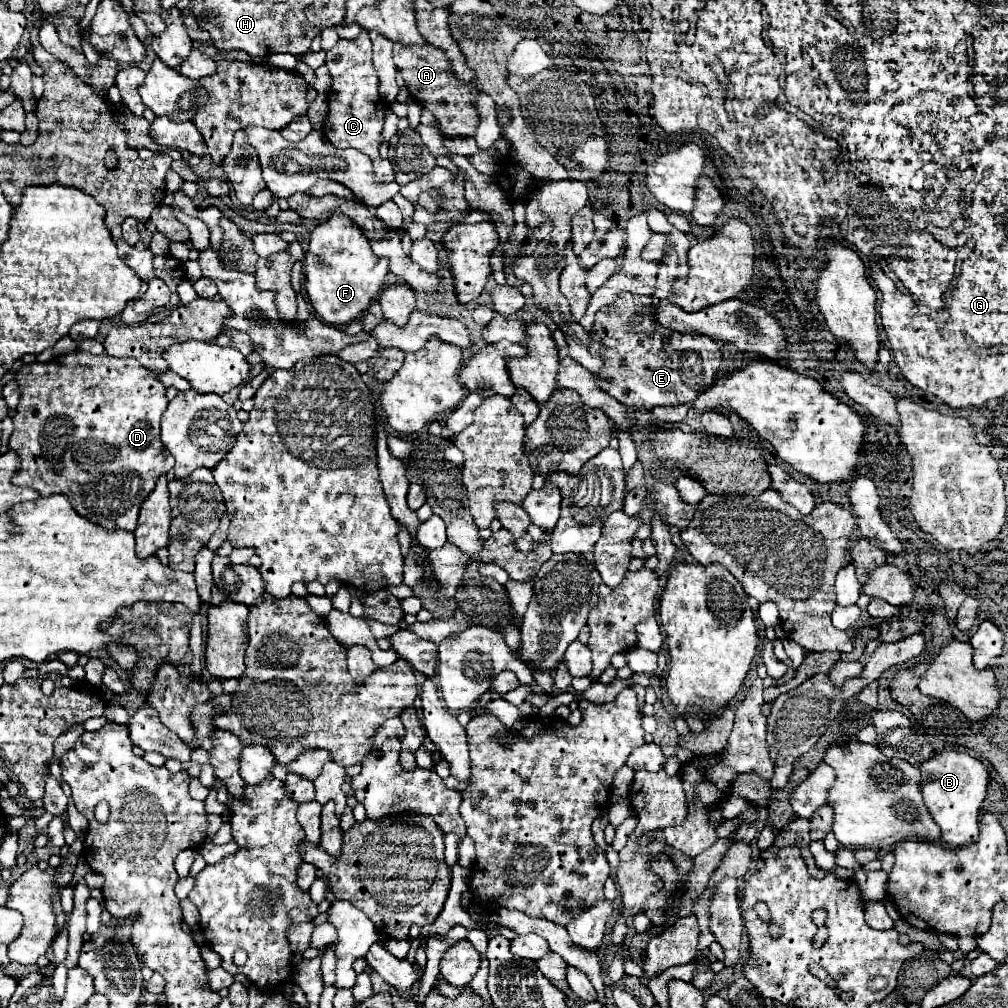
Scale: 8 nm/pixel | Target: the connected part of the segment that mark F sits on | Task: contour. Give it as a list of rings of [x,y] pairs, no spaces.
[[[334,212],[318,224],[310,234],[308,252],[304,258],[304,290],[314,306],[314,312],[328,324],[344,326],[360,316],[382,290],[388,274],[388,258],[378,258],[364,232],[356,228],[348,216]]]

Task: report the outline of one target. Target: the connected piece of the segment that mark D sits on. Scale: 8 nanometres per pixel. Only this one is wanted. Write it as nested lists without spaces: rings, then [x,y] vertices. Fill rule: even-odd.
[[[70,352],[70,354],[64,354],[68,358],[58,358],[54,362],[46,362],[46,364],[40,364],[40,362],[34,362],[34,364],[24,364],[18,374],[16,374],[16,380],[18,384],[22,386],[22,396],[20,396],[20,402],[18,402],[18,408],[16,408],[16,414],[14,414],[14,432],[10,436],[10,450],[18,454],[20,458],[20,466],[18,466],[18,472],[16,476],[12,478],[14,486],[30,486],[34,490],[38,490],[40,496],[52,496],[52,494],[66,494],[70,498],[70,504],[74,506],[74,510],[84,516],[86,520],[106,528],[106,530],[126,530],[126,532],[134,532],[136,528],[136,520],[138,520],[138,512],[140,512],[140,506],[142,502],[146,500],[146,496],[154,490],[156,486],[156,480],[166,474],[168,470],[174,468],[174,458],[170,456],[170,452],[162,446],[160,442],[160,416],[162,412],[166,410],[168,406],[168,398],[166,398],[166,386],[154,376],[154,372],[146,370],[144,366],[140,366],[134,358],[114,358],[114,356],[108,356],[108,354],[100,354],[100,356],[94,356],[90,352]]]

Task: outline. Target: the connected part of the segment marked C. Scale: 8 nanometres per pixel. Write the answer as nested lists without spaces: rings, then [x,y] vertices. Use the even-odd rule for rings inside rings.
[[[362,32],[354,40],[340,40],[326,52],[326,66],[332,76],[332,90],[328,94],[328,114],[324,122],[324,136],[336,148],[356,148],[368,154],[374,162],[378,158],[378,136],[382,134],[386,100],[378,92],[378,76],[372,66],[372,42],[368,32]]]

